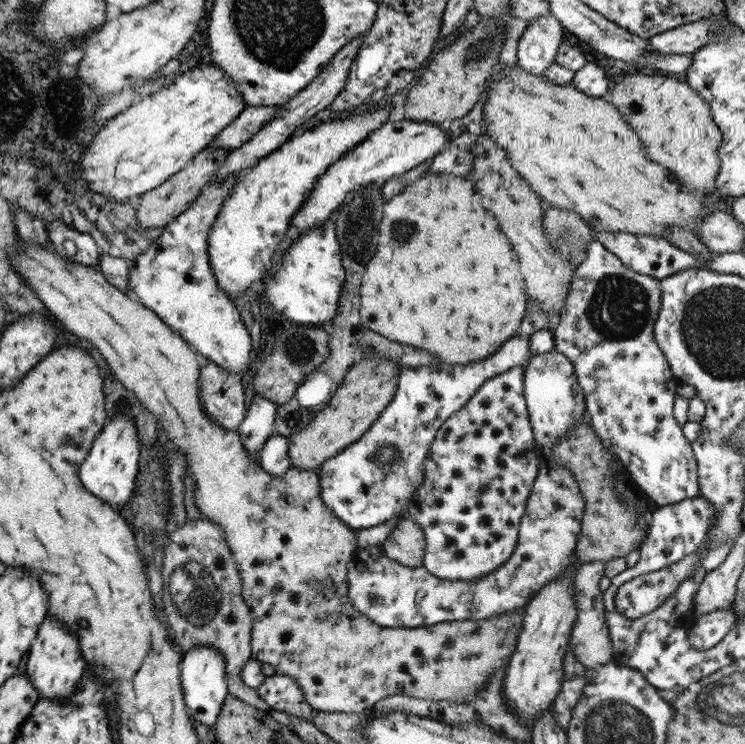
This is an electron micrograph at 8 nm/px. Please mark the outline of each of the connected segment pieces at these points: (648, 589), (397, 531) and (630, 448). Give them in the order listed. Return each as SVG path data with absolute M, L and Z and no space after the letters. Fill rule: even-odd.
M697 550L697 554L683 556L681 560L677 560L672 566L667 566L662 572L655 570L655 572L647 572L647 574L641 574L641 576L627 580L613 594L613 605L615 605L617 612L629 619L639 618L639 616L651 613L653 609L656 609L673 593L675 587L679 585L679 581L683 581L685 577L693 575L701 557L703 557L701 550Z
M409 518L397 522L380 546L389 560L409 568L422 566L425 538L421 528Z
M593 240L587 245L587 256L571 276L563 310L548 333L554 344L553 350L565 355L573 366L577 384L582 387L585 414L591 419L593 431L604 443L613 446L625 475L658 506L681 502L699 494L694 453L672 413L678 380L672 375L653 337L660 302L659 279L633 272L599 241Z

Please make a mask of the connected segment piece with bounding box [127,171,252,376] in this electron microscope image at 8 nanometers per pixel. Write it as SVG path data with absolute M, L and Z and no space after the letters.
M241 171L233 172L223 182L205 185L189 206L180 215L165 224L161 234L146 245L143 252L136 255L134 269L131 274L127 274L127 291L129 291L127 296L132 294L137 302L153 311L183 341L187 344L191 343L205 359L233 375L239 376L249 370L249 352L252 347L249 344L247 330L239 319L237 309L233 302L221 292L217 280L213 278L213 272L209 266L209 260L207 260L207 233L213 226L223 199L229 195L233 183L237 183L237 179L242 174Z

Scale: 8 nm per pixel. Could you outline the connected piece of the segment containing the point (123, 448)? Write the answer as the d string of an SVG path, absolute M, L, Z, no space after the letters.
M122 409L109 422L104 422L87 451L87 456L77 465L78 480L87 492L99 498L101 502L108 503L113 510L119 511L125 508L125 504L129 502L129 496L133 496L139 451L137 428L133 426L129 410Z

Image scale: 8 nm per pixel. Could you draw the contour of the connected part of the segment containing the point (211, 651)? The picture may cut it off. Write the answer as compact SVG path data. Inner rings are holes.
M197 646L187 653L181 653L179 664L180 685L182 697L190 715L190 720L195 720L203 726L214 726L217 716L221 712L221 704L228 695L225 682L225 662L217 648Z

